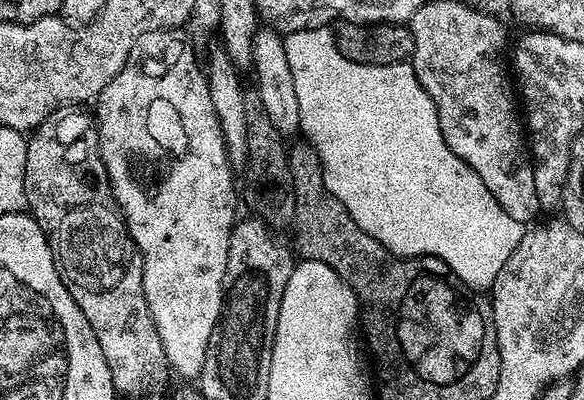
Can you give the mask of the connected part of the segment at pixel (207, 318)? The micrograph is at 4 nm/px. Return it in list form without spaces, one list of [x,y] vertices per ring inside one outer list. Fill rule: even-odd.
[[[169,29],[143,35],[136,42],[135,49],[128,54],[128,64],[102,89],[94,107],[94,118],[100,138],[100,156],[106,165],[106,173],[116,198],[117,208],[124,216],[124,224],[128,227],[130,237],[140,246],[144,262],[142,285],[146,293],[146,301],[150,305],[150,313],[154,317],[154,325],[158,325],[158,337],[162,337],[162,349],[166,349],[169,368],[175,374],[177,371],[184,378],[181,380],[192,381],[202,373],[202,365],[206,361],[206,349],[210,345],[210,337],[216,331],[216,322],[220,320],[220,308],[224,306],[226,257],[230,249],[230,233],[238,222],[238,214],[236,215],[236,183],[232,180],[234,168],[228,162],[218,113],[210,97],[208,76],[202,63],[196,60],[195,49],[184,40],[184,33],[180,29]]]

